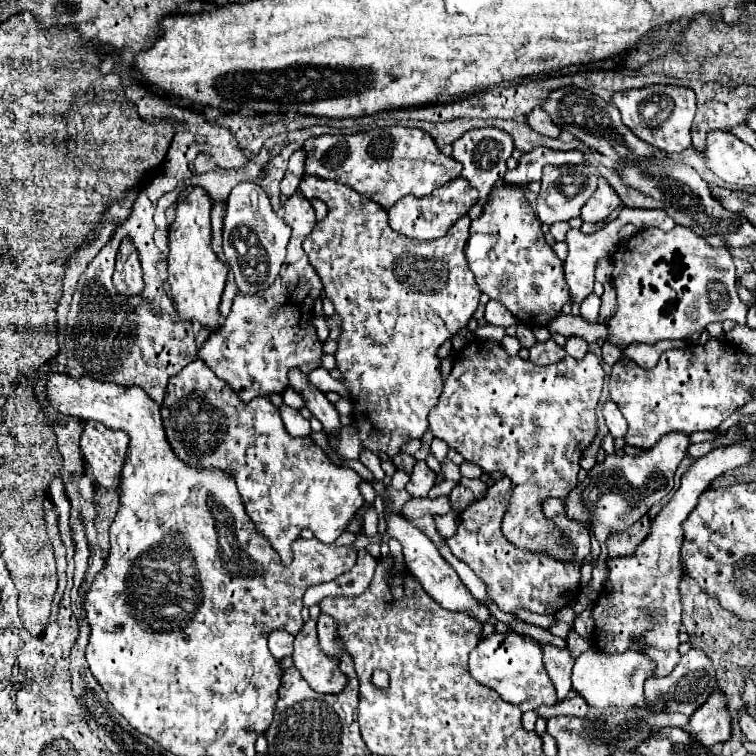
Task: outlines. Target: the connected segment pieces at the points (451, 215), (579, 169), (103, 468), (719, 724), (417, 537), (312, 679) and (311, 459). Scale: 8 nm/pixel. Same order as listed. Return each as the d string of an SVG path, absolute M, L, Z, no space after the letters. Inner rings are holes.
M458 177L450 183L446 183L446 187L434 189L428 197L422 197L422 199L410 197L410 195L402 197L394 207L390 207L388 223L394 231L398 231L406 237L414 237L420 241L438 239L438 237L444 237L446 231L454 225L454 221L464 217L474 203L478 203L478 191L474 191L474 187L470 187L470 183L466 183L466 179Z
M548 165L548 167L544 167L542 189L536 199L536 215L538 215L540 223L552 225L558 221L570 221L574 217L580 217L582 205L594 193L596 179L598 177L586 165L562 165L562 167Z
M86 421L84 425L84 431L82 431L82 439L80 439L80 449L83 455L84 463L87 468L92 469L90 472L85 472L86 478L92 479L95 487L95 482L100 483L102 487L110 489L114 485L120 483L120 473L122 473L122 467L124 467L124 459L126 459L126 451L128 451L128 435L124 431L112 431L108 427L104 427L102 423L94 423L94 421Z
M720 689L690 717L688 733L704 747L714 747L732 737L732 717L726 707L726 695Z
M386 513L386 533L388 537L394 537L400 541L402 551L404 551L404 559L406 559L406 567L414 573L414 577L420 581L422 589L444 609L450 611L464 611L470 617L474 617L480 625L488 623L490 613L486 607L482 607L478 603L478 599L474 599L470 595L470 591L464 587L464 583L460 581L460 577L456 575L454 567L440 555L440 551L436 549L436 545L432 543L432 539L428 539L420 529L416 529L408 519L404 519L398 513Z
M310 619L304 623L302 631L294 641L294 665L308 681L308 685L318 693L338 693L346 685L344 673L338 669L338 659L328 657L316 635L316 623Z
M202 359L192 361L178 375L170 377L160 411L168 441L174 453L184 463L198 469L218 467L228 473L234 473L246 513L254 521L256 529L264 537L268 537L272 547L282 557L282 563L286 565L292 563L290 545L294 539L298 539L304 527L312 529L322 543L334 543L340 537L340 533L348 527L356 511L364 505L364 499L358 491L358 483L362 481L362 477L354 469L334 465L328 459L328 455L310 437L298 437L298 439L290 437L290 433L286 431L280 419L280 409L272 405L270 397L256 397L248 405L242 403L240 397L232 391L232 387L228 387L228 383L218 379Z

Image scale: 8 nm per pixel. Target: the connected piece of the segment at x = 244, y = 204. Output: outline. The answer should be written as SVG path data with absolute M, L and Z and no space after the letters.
M238 183L228 201L224 217L224 255L234 271L238 291L254 295L268 289L286 257L286 245L290 241L290 227L272 211L268 195L256 183Z

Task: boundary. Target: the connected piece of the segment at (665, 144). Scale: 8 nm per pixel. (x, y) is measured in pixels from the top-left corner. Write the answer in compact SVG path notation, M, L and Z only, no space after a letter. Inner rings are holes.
M648 85L642 89L630 89L630 91L618 91L612 97L612 103L622 113L622 123L642 141L650 143L652 147L664 151L664 153L682 153L690 147L690 125L696 113L696 101L694 91L686 87L674 87L674 85ZM652 103L652 113L646 113L646 105Z

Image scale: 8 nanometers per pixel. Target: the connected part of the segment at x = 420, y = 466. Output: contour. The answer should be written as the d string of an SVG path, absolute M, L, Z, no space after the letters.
M418 461L414 465L414 471L410 475L410 481L406 483L406 491L410 497L428 497L428 491L436 485L436 473L428 469L424 461Z

